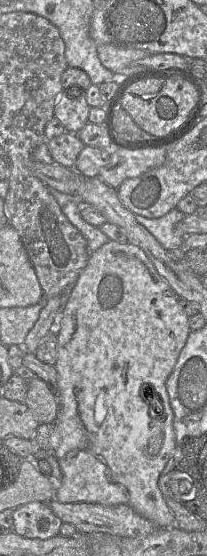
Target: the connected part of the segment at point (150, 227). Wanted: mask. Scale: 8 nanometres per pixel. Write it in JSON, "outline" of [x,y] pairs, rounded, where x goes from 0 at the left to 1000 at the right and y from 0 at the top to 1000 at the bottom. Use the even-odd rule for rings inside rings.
{"outline":[[[850,374],[768,392],[705,392],[647,385],[657,396],[691,405],[802,448],[850,448],[884,442],[889,424],[855,419],[850,405],[894,390],[894,385]]]}

